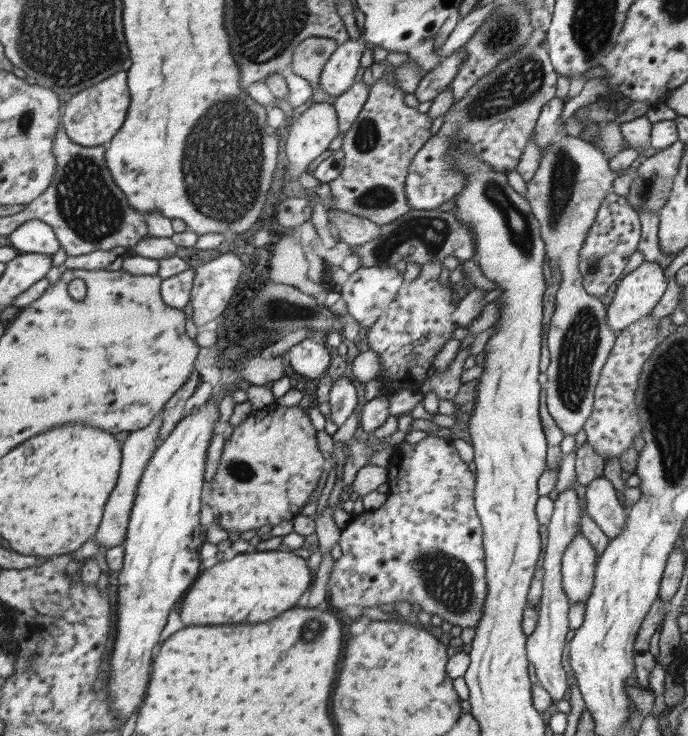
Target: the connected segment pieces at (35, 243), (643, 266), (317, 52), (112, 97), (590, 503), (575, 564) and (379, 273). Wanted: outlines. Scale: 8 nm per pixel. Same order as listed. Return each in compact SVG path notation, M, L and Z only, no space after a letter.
M43 220L24 221L8 236L8 244L21 253L42 253L53 255L61 244L53 228Z
M644 260L634 271L622 279L614 292L614 297L607 305L608 326L616 333L626 330L631 324L651 314L652 309L666 292L664 270L656 261Z
M311 36L294 49L290 72L304 78L312 86L312 100L316 103L334 102L334 98L320 89L320 74L330 55L339 47L332 38Z
M122 69L107 80L78 92L66 103L62 117L66 135L70 137L72 143L80 147L107 146L124 125L130 100L127 72Z
M604 476L595 478L586 487L586 510L610 541L621 531L628 511L616 491Z
M578 531L572 537L572 544L562 558L561 578L564 594L568 595L569 606L573 602L584 601L592 594L596 574L596 550L590 541Z
M361 266L349 276L339 293L346 301L350 316L361 327L368 329L380 318L381 312L389 305L389 302L395 298L403 282L403 275L391 266L373 266L372 268Z

